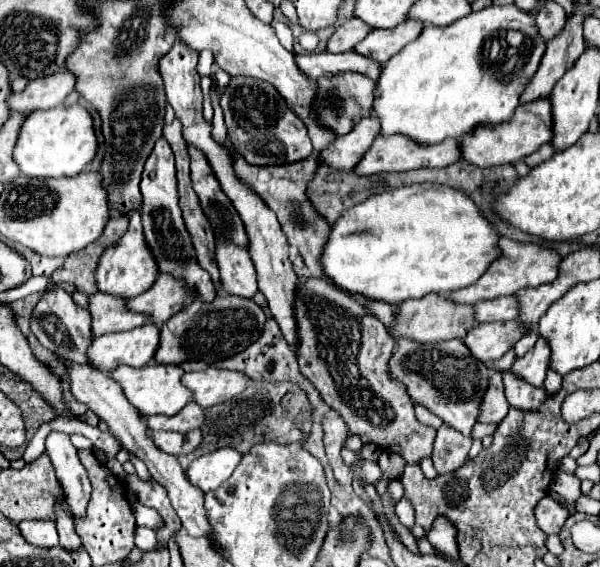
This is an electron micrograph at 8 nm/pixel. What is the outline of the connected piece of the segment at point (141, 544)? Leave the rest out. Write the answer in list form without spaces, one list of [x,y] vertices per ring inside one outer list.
[[[136,527],[134,543],[138,548],[144,551],[153,549],[156,544],[156,532],[145,527]]]

